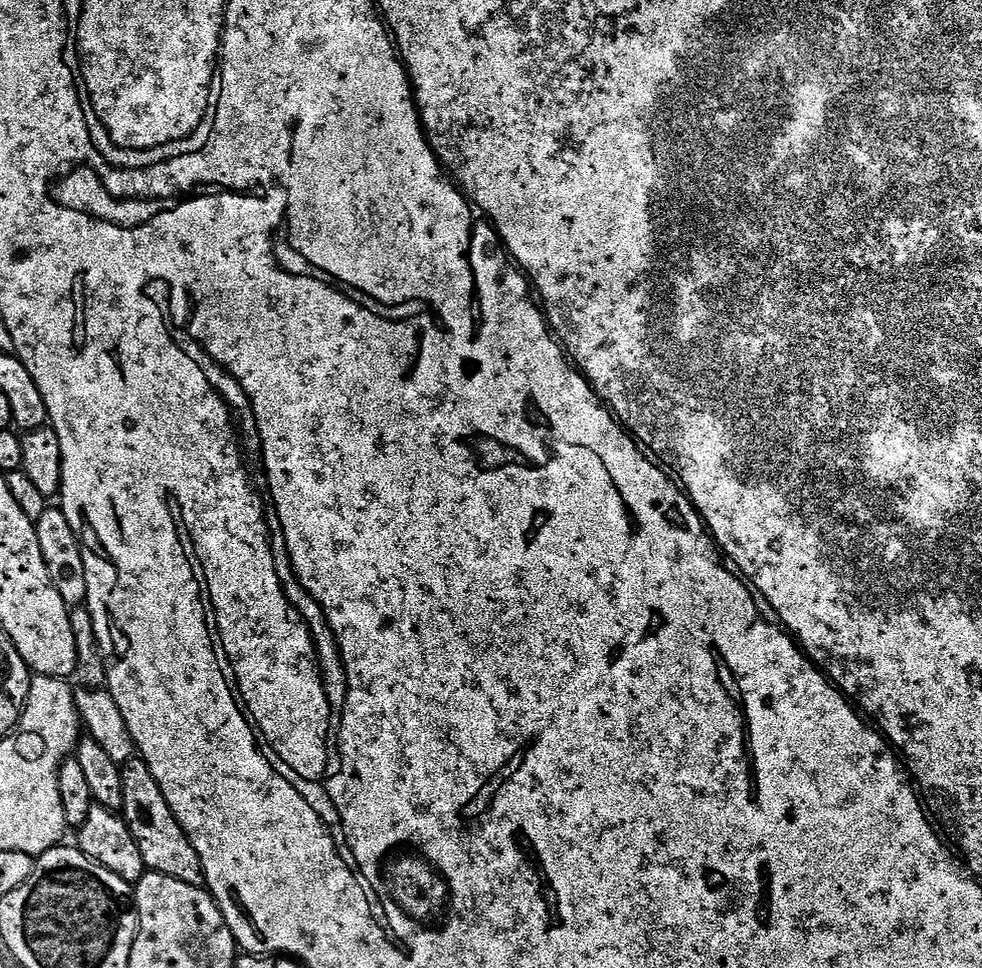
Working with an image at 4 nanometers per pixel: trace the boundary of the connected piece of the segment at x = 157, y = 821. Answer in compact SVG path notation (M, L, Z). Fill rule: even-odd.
M133 758L121 767L122 792L124 806L122 815L128 824L130 834L134 834L134 842L138 842L138 850L142 850L145 869L149 872L166 874L170 878L178 878L178 882L204 884L204 867L198 858L198 850L190 842L190 838L182 830L178 818L174 818L174 810L166 802L154 774L146 766L146 762Z

